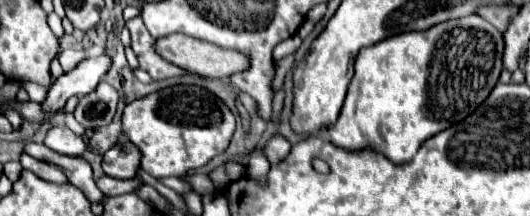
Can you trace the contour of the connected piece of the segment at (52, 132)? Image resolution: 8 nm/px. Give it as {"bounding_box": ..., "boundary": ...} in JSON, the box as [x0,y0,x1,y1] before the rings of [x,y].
{"bounding_box":[44,126,86,156],"boundary":[[[52,126],[44,138],[44,144],[64,156],[82,156],[86,152],[86,142],[82,136],[74,134],[66,126]]]}

